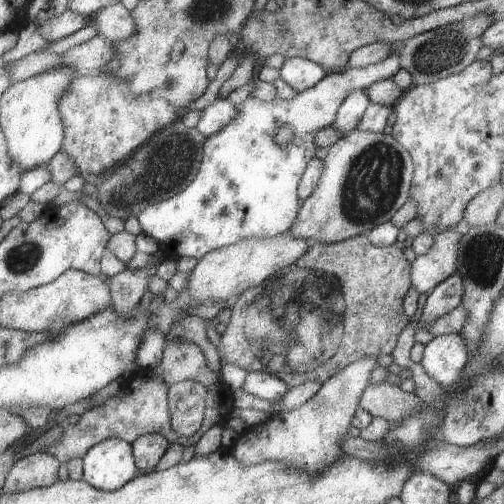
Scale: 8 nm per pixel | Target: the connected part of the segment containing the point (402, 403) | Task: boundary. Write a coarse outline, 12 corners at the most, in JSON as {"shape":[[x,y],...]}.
{"shape":[[371,382],[359,406],[391,425],[418,411],[414,392]]}

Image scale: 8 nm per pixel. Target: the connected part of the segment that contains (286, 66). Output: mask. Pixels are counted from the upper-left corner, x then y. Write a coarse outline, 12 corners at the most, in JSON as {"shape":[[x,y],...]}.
{"shape":[[302,57],[286,59],[280,76],[298,93],[326,73]]}

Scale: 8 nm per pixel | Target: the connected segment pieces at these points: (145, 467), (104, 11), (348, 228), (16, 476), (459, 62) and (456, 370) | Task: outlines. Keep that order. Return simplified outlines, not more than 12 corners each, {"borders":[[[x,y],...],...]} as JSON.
{"borders":[[[148,433],[133,442],[141,472],[148,473],[170,446],[161,434]],[[108,3],[87,18],[98,37],[124,40],[134,34],[130,11]],[[352,129],[330,146],[288,231],[325,245],[390,221],[412,155]],[[50,451],[23,458],[5,490],[19,493],[60,480],[59,456]],[[492,15],[402,42],[413,85],[458,74],[475,60]],[[456,333],[436,335],[421,365],[442,387],[457,381],[469,359]]]}

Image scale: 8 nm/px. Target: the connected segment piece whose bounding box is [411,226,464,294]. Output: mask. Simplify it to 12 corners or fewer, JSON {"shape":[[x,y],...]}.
{"shape":[[463,226],[434,234],[411,264],[411,284],[430,292],[459,269]]}

